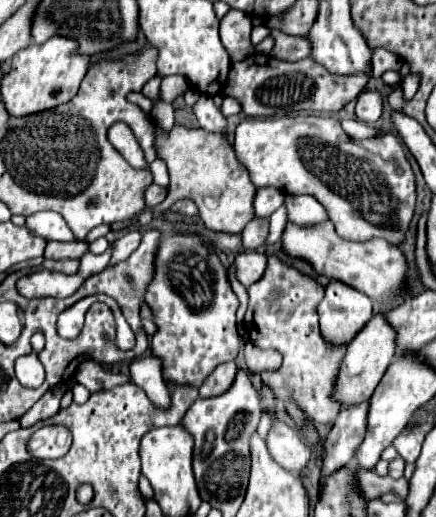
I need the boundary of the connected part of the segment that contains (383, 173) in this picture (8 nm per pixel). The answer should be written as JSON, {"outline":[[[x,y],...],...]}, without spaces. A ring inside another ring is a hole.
{"outline":[[[299,115],[281,119],[245,119],[243,123],[237,125],[233,147],[237,159],[249,169],[251,181],[257,187],[271,185],[291,195],[297,193],[313,195],[325,207],[329,219],[335,223],[337,235],[341,235],[343,239],[369,241],[381,237],[393,245],[399,245],[405,239],[407,227],[413,219],[417,195],[415,195],[415,177],[397,135],[385,133],[373,139],[357,141],[345,135],[339,119],[335,117]]]}

